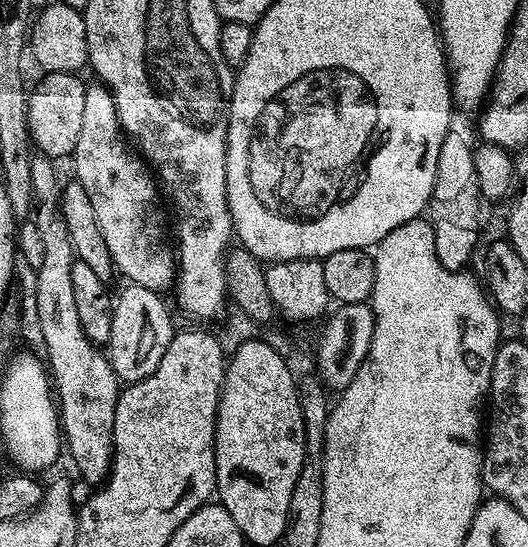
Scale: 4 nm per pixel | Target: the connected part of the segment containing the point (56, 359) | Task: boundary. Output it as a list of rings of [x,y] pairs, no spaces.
[[[37,156],[31,164],[31,188],[35,199],[35,213],[32,222],[43,235],[43,264],[35,271],[37,278],[37,326],[41,329],[41,342],[45,345],[44,357],[47,359],[47,370],[55,387],[55,398],[59,403],[59,421],[63,435],[63,446],[69,450],[69,458],[75,469],[81,473],[83,481],[89,488],[97,488],[109,477],[109,466],[113,463],[113,429],[115,428],[115,404],[119,393],[119,379],[111,368],[108,357],[101,354],[98,347],[83,332],[79,324],[79,311],[75,308],[75,288],[71,288],[71,268],[75,261],[73,245],[67,232],[67,224],[61,215],[59,205],[59,181],[57,170],[52,161],[45,156]]]

